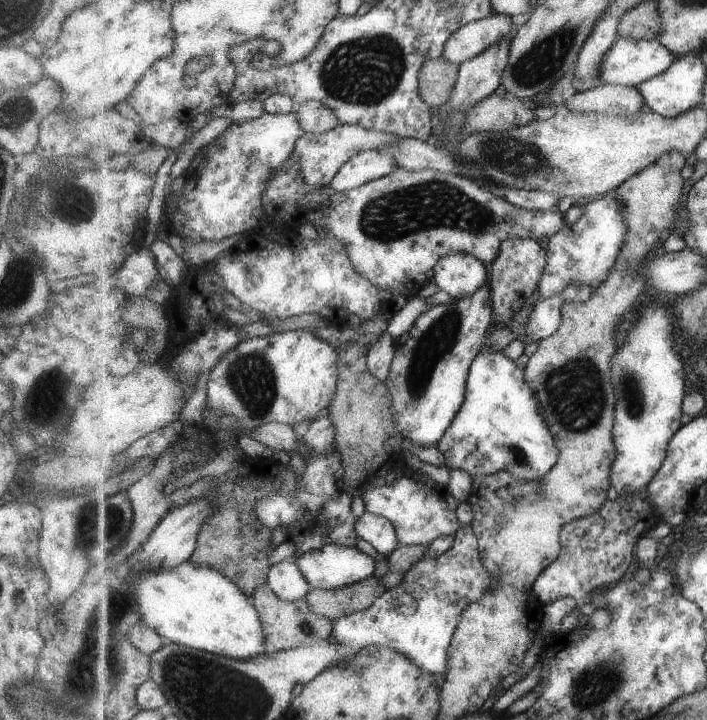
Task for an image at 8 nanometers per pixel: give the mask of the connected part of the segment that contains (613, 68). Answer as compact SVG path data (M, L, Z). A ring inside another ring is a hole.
M620 36L604 56L603 64L599 67L600 77L605 85L625 85L636 87L642 82L665 72L678 60L662 42L647 39L634 39Z

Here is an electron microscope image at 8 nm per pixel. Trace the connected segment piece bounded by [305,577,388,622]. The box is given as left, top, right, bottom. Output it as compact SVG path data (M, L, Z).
M369 577L364 581L334 591L311 590L305 600L319 616L330 618L335 622L373 606L377 598L385 594L387 590L381 579Z

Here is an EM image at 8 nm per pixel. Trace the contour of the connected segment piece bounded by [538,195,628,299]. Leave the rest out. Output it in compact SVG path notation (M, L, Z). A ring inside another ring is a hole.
M611 195L584 201L584 213L577 224L569 224L551 237L547 246L548 263L539 285L539 293L548 299L560 295L571 283L599 288L614 269L626 241L628 226L622 215L623 204Z

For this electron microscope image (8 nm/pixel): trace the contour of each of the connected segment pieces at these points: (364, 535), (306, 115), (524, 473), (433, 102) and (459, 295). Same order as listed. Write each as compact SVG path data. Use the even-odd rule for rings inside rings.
M367 511L355 523L358 538L369 542L378 552L388 557L400 545L395 525L384 516Z
M321 101L297 105L295 114L305 133L326 133L342 124L335 111Z
M486 345L471 365L466 401L437 448L449 469L464 470L471 478L475 474L495 474L505 470L515 479L539 482L551 472L560 457L558 439L542 413L538 394L527 382L525 368L519 368L503 350L494 352Z
M443 57L428 60L419 73L420 94L433 110L447 105L458 81L460 66Z
M453 253L440 258L434 268L436 290L443 290L451 299L462 299L484 287L489 278L487 264L471 253Z

